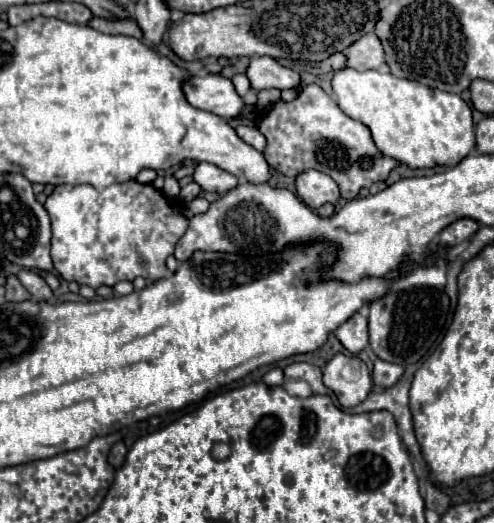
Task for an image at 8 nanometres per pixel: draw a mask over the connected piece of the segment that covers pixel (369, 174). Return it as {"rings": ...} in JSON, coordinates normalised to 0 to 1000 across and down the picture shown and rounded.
{"rings":[[[640,159],[619,163],[599,189],[583,197],[563,189],[526,228],[522,243],[543,270],[534,300],[551,323],[583,338],[603,338],[623,323],[652,327],[684,350],[692,361],[692,380],[717,380],[733,358],[749,358],[761,346],[781,346],[785,331],[802,315],[798,304],[777,300],[761,285],[745,243],[704,224]]]}

